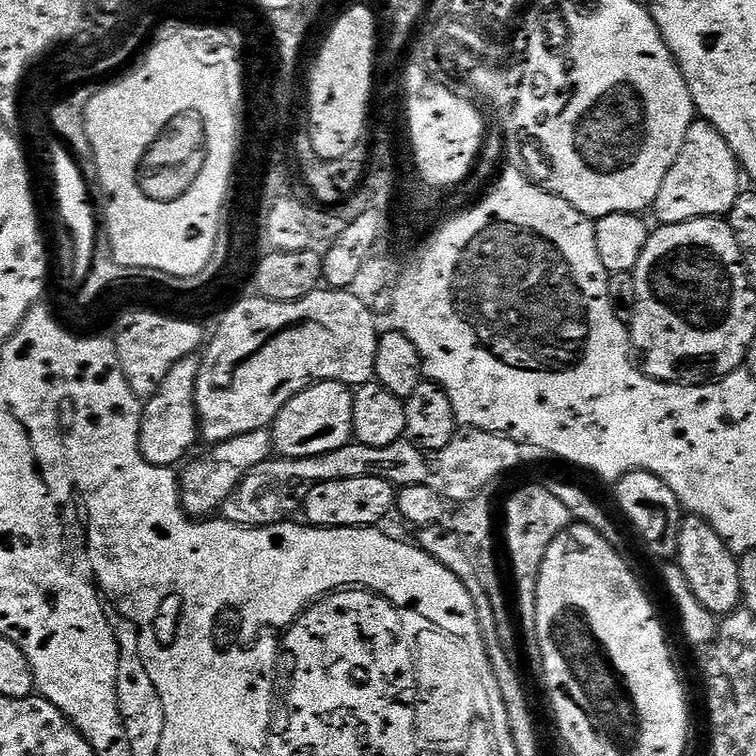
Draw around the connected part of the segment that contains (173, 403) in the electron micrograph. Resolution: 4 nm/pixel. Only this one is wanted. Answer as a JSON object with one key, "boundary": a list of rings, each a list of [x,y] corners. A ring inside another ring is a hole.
{"boundary":[[[189,358],[178,362],[166,374],[162,386],[152,396],[147,397],[140,418],[140,452],[159,468],[176,466],[176,463],[198,440],[196,419],[196,375],[200,369],[199,359]]]}

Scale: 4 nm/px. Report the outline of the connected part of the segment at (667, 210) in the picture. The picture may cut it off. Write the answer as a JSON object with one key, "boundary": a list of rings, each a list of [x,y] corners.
{"boundary":[[[697,119],[690,130],[686,130],[686,142],[682,142],[682,150],[678,158],[674,158],[670,174],[662,178],[662,190],[658,190],[654,205],[657,221],[660,224],[677,224],[703,216],[723,217],[741,194],[740,180],[742,169],[726,138],[722,138],[712,124]]]}

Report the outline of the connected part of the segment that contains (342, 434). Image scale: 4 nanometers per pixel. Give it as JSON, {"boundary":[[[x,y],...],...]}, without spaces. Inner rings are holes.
{"boundary":[[[318,380],[309,388],[303,388],[286,406],[280,408],[280,413],[270,425],[273,449],[285,460],[298,458],[314,458],[318,454],[326,454],[330,450],[338,450],[353,439],[352,434],[352,398],[354,392],[347,384]]]}

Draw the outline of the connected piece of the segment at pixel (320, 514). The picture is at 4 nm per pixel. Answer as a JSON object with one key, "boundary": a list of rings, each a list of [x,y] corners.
{"boundary":[[[373,476],[318,482],[305,492],[303,519],[314,528],[370,528],[379,525],[398,504],[397,485]]]}

